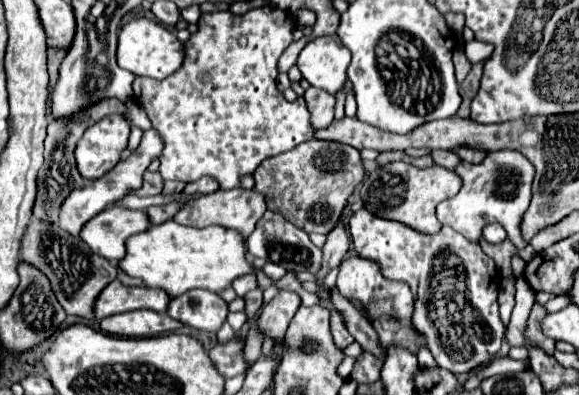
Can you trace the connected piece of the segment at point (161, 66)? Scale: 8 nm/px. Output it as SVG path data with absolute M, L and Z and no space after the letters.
M142 17L142 19L132 19L130 23L126 23L120 29L116 57L118 57L118 65L134 75L164 79L180 67L182 57L184 57L184 49L172 31L168 31L160 23L154 23L154 21Z

